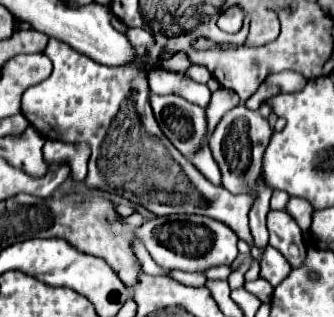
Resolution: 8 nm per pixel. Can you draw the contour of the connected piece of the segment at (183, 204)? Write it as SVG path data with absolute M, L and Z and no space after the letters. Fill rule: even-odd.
M49 39L45 53L53 63L53 73L23 93L21 111L43 139L59 139L65 143L83 141L91 147L89 173L85 179L89 189L101 189L117 195L121 193L125 199L143 205L153 215L197 213L213 217L229 225L237 237L249 243L251 255L255 259L261 257L261 277L273 287L277 287L291 273L285 257L281 257L277 249L267 247L265 253L257 253L247 221L253 197L233 195L227 189L209 183L163 135L153 113L149 111L151 91L145 69L139 63L107 67L77 53L71 45L65 45L59 39ZM127 87L133 87L131 93L139 93L141 97L121 105L119 97L127 93Z

